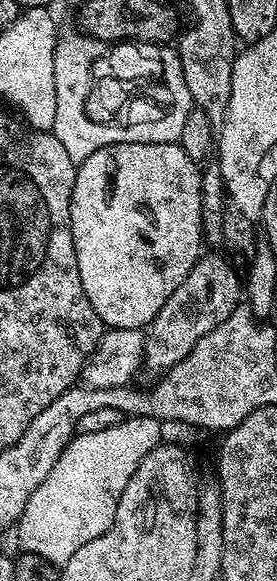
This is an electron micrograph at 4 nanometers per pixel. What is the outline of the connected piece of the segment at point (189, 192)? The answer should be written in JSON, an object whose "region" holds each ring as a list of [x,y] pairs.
{"region":[[[123,142],[113,146],[98,148],[85,162],[76,167],[76,179],[72,189],[72,203],[70,204],[70,220],[72,221],[72,239],[74,240],[74,252],[78,260],[78,276],[82,276],[82,288],[86,292],[86,300],[98,312],[98,316],[104,321],[105,327],[117,330],[118,328],[134,328],[139,330],[146,328],[158,316],[158,308],[170,300],[174,288],[186,280],[190,268],[202,257],[200,242],[205,241],[204,225],[202,224],[202,180],[201,167],[182,148],[174,142],[159,142],[158,144],[138,144],[137,142]]]}

